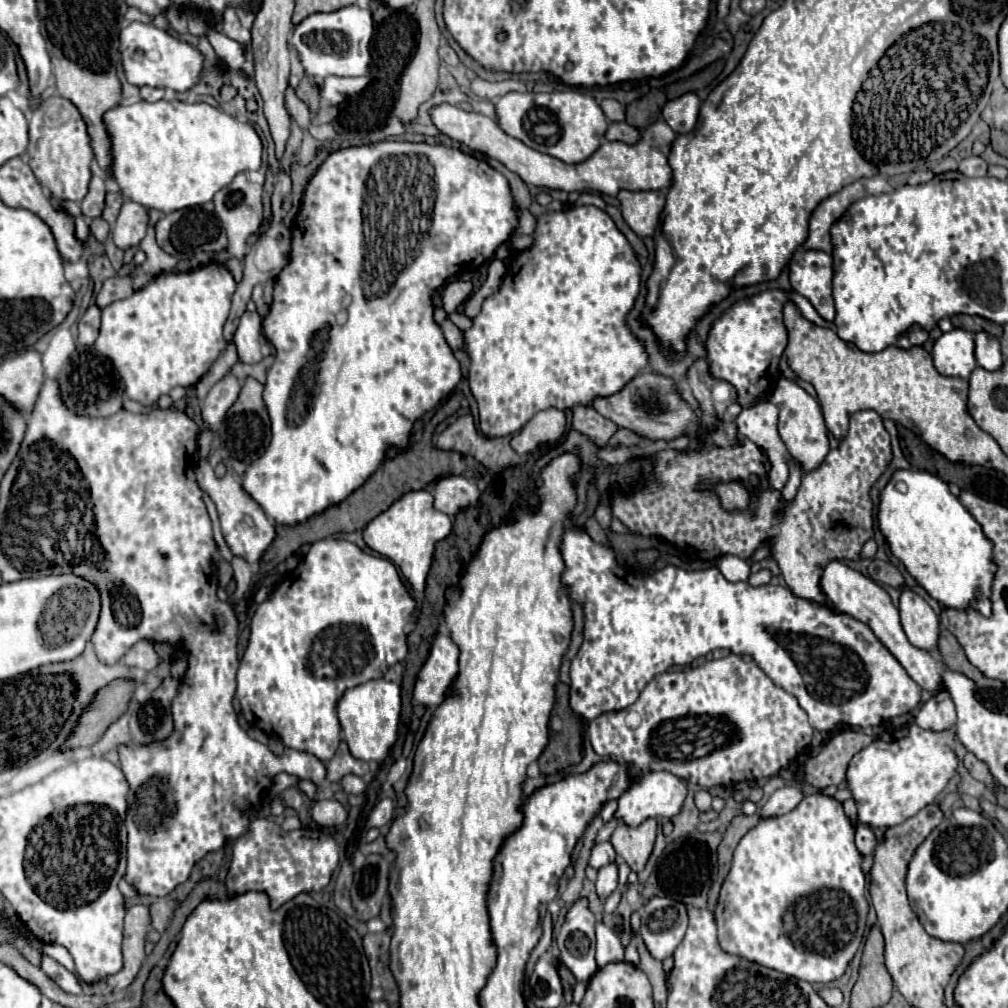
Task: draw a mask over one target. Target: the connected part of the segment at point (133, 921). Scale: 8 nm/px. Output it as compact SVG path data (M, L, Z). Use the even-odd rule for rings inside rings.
M137 904L127 910L125 926L123 926L123 970L119 970L119 974L113 974L111 978L105 978L105 982L111 988L123 990L135 980L141 964L145 962L143 944L145 944L149 922L151 918L145 906Z

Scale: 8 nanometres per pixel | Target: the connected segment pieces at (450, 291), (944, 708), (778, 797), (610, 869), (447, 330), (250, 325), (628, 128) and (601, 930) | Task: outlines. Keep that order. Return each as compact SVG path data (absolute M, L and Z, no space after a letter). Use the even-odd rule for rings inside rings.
M455 280L449 282L445 288L445 296L443 296L443 308L447 314L455 312L459 306L463 306L463 302L469 298L473 290L471 282L463 282L463 280Z
M943 686L935 696L931 696L925 704L921 704L919 712L915 714L915 722L927 730L947 730L955 726L955 704Z
M785 786L785 788L779 788L777 792L771 794L771 798L763 804L761 808L761 816L763 818L769 818L769 816L781 816L781 814L787 814L791 812L799 802L801 802L803 794L797 786Z
M609 864L609 866L605 866L605 868L599 870L597 892L599 892L601 898L607 898L615 888L617 888L617 866Z
M445 320L445 322L441 324L441 328L443 328L443 334L445 334L445 338L447 338L447 342L449 342L449 346L451 346L453 350L463 350L463 348L465 348L463 332L461 332L451 320Z
M246 311L240 318L239 325L233 337L240 361L257 363L263 358L260 349L262 333L262 318L257 312Z
M609 122L607 134L605 134L605 138L609 142L623 142L623 144L629 144L629 146L639 142L641 136L643 136L641 128L635 128L627 122Z
M597 924L597 964L599 968L609 962L623 960L623 944L619 936L605 924Z

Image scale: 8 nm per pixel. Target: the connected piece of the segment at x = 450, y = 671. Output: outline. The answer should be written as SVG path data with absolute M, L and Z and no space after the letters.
M439 630L433 638L431 650L415 680L412 704L437 706L443 702L445 690L459 672L459 650L447 632Z

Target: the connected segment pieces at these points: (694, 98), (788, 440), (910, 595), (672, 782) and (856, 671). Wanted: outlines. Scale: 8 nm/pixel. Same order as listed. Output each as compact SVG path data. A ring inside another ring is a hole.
M687 92L675 100L669 100L663 106L663 118L673 128L675 134L687 134L697 124L699 106L701 106L699 96L693 92Z
M779 380L771 392L767 394L767 400L773 402L779 408L779 436L785 442L789 456L793 462L799 462L799 468L807 474L815 468L821 466L823 458L829 452L829 438L827 438L827 428L823 422L823 412L819 404L793 380Z
M903 590L899 612L909 642L915 648L935 652L939 640L939 618L933 612L933 608L919 594L911 590Z
M639 772L635 778L631 776L629 788L619 796L619 806L613 818L617 818L625 826L639 826L647 818L671 818L681 812L683 800L687 796L687 786L681 778L671 772Z
M583 528L565 532L561 554L565 560L563 582L571 588L571 600L585 606L585 640L571 662L571 708L589 722L605 712L631 706L651 678L669 666L689 664L715 648L751 654L777 686L799 700L799 706L809 716L809 724L819 732L833 732L841 726L879 726L889 718L915 710L919 704L919 684L877 640L871 628L849 614L829 610L825 604L795 598L787 586L767 584L753 588L747 582L727 582L719 568L687 572L677 566L665 566L643 578L623 576L613 550L593 542Z

